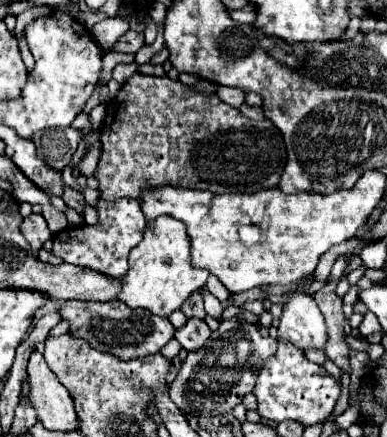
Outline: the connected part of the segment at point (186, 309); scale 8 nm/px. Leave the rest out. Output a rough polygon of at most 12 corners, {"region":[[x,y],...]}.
{"region":[[195,291],[183,303],[181,311],[188,317],[205,320],[200,292]]}

